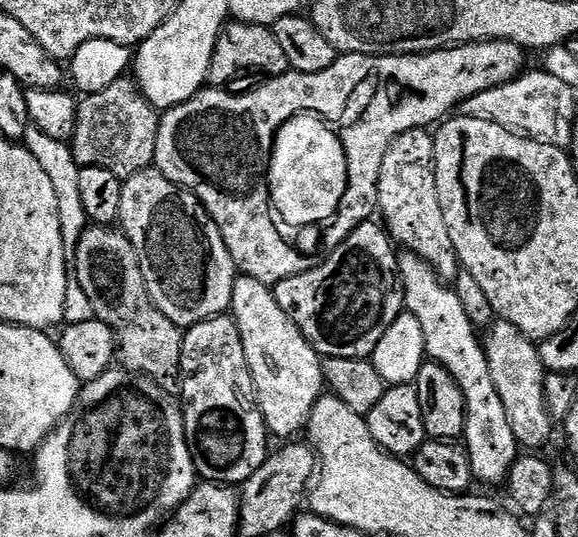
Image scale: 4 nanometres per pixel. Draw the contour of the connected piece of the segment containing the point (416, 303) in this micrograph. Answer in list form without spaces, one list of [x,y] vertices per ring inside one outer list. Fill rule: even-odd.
[[[407,251],[398,258],[398,278],[402,290],[404,308],[419,320],[423,327],[424,345],[426,356],[436,364],[444,366],[452,375],[456,385],[463,391],[465,401],[465,431],[463,443],[468,451],[474,478],[480,482],[497,483],[508,478],[511,466],[519,455],[519,446],[511,431],[510,421],[507,419],[506,409],[498,392],[495,391],[494,381],[490,377],[489,364],[486,361],[484,346],[477,339],[476,326],[467,319],[466,309],[459,301],[456,290],[448,287],[436,274],[436,270],[420,256]]]

